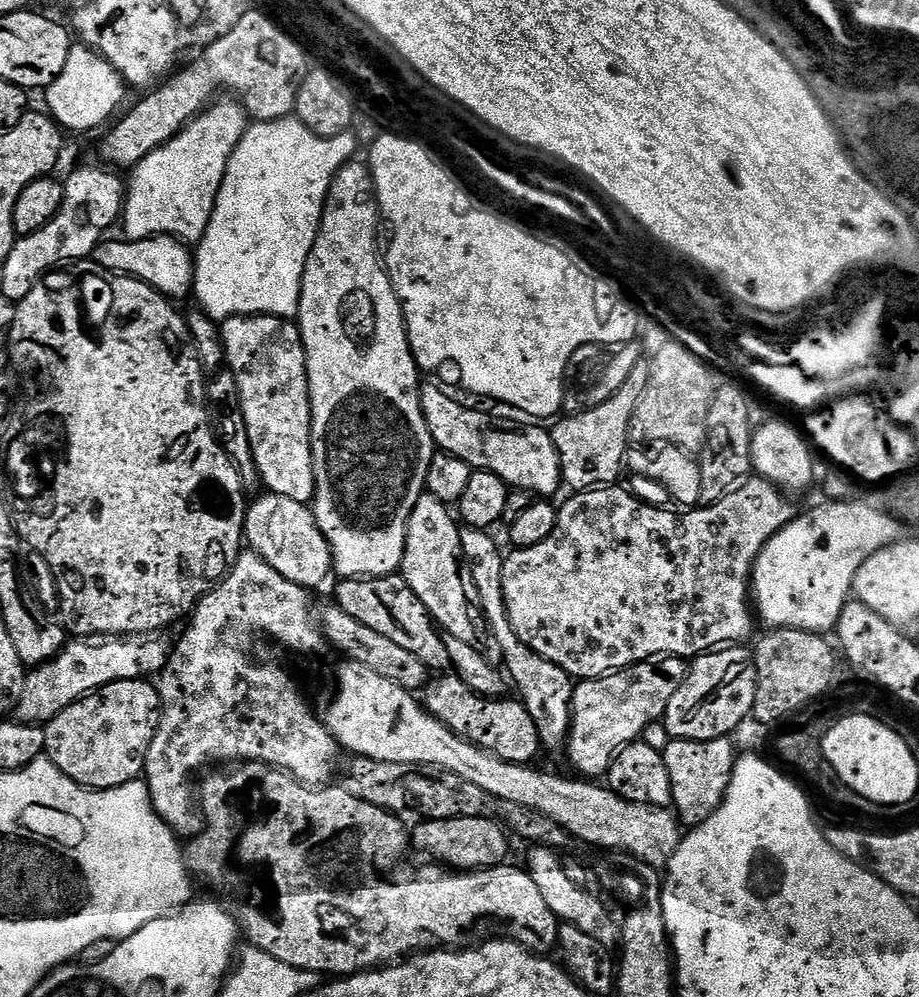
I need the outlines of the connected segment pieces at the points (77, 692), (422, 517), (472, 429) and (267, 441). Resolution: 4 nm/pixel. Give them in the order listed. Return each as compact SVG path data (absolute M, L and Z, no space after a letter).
M155 635L130 636L127 638L72 638L65 643L64 650L57 654L50 662L40 664L31 669L24 677L24 689L18 698L14 709L15 719L23 724L47 725L66 706L70 706L83 696L89 696L102 686L122 682L123 680L143 680L155 677L163 672L170 655L170 644L164 640L156 640Z
M427 494L418 498L408 519L402 575L410 586L410 590L414 590L414 594L418 594L418 598L428 607L428 613L447 635L457 636L462 638L462 642L470 642L470 646L483 649L484 643L489 643L490 640L488 619L484 617L484 611L478 598L478 586L474 586L474 578L468 569L468 561L464 559L460 541L461 525L458 523L457 517L453 513L452 517L448 512L451 512L449 505L443 504L438 498Z
M428 382L420 385L420 401L432 443L439 451L454 454L454 458L462 458L462 462L474 470L498 474L498 478L502 478L512 490L530 492L540 498L552 498L562 488L560 455L547 427L524 422L528 424L492 428L490 413L467 408L454 397L447 396L438 385Z
M232 316L223 321L219 329L227 367L238 382L252 457L260 471L263 487L271 495L311 505L316 494L312 465L312 403L308 397L308 367L299 327L282 316Z

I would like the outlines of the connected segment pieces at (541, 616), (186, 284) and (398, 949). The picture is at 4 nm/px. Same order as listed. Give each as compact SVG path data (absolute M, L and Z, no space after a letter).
M753 475L751 478L743 481L739 486L732 489L724 495L717 504L709 504L707 506L696 506L688 512L684 517L680 517L676 512L667 512L664 508L655 508L652 504L643 504L636 496L631 496L626 489L621 486L601 486L598 488L590 488L587 490L577 491L572 494L572 497L558 508L558 515L556 517L556 525L550 534L550 538L546 538L546 542L538 542L538 546L530 546L529 548L517 548L507 553L504 561L504 573L502 574L502 590L506 598L506 610L510 618L510 626L514 626L514 634L518 634L518 638L522 638L522 642L526 642L526 646L530 646L530 650L534 650L538 654L542 654L542 658L546 658L550 662L554 662L558 666L562 666L562 670L566 670L568 675L575 678L577 681L582 680L596 680L600 676L606 676L610 672L619 672L622 668L629 668L631 664L640 664L644 660L659 658L661 656L682 656L685 658L695 658L703 656L713 650L719 649L721 646L736 646L752 632L752 616L754 620L754 608L751 603L744 601L744 592L746 596L746 589L749 587L752 579L752 567L756 565L756 560L760 556L765 546L770 542L770 538L774 538L776 532L781 532L791 520L795 520L798 515L798 509L791 504L789 497L785 495L781 489L777 488L775 484L771 484L765 480L763 476Z
M151 236L145 240L101 239L92 251L90 259L108 272L118 272L122 276L133 276L142 280L162 296L177 298L193 291L194 288L194 256L189 245L175 236Z
M258 760L224 762L205 771L203 776L204 781L201 784L199 781L198 784L198 808L202 813L202 827L187 841L187 867L197 877L199 877L198 875L205 876L210 883L217 884L220 888L226 887L228 880L234 879L239 872L244 872L247 868L264 868L265 874L268 875L268 884L272 887L272 905L269 906L268 912L256 904L246 905L241 912L238 912L238 924L243 935L244 932L248 935L247 943L251 947L261 948L266 954L278 958L278 962L286 962L286 966L294 966L298 970L319 972L328 978L343 978L355 976L357 972L391 965L401 958L432 950L437 946L443 946L448 950L460 950L465 946L475 946L485 940L503 938L518 942L524 948L529 948L530 951L537 954L551 953L551 948L553 951L557 947L561 921L557 920L554 910L550 910L550 906L546 906L546 901L542 899L542 894L534 883L534 878L530 878L530 874L523 867L511 868L511 863L505 862L494 868L460 870L455 874L451 871L448 871L449 873L440 872L441 865L436 862L420 864L417 868L408 864L404 868L404 864L400 860L404 860L408 856L410 832L407 827L404 829L404 824L400 821L401 817L387 812L385 808L379 808L366 802L359 794L347 787L344 789L332 788L333 786L309 786L294 779L284 769L276 768L273 764L262 764Z

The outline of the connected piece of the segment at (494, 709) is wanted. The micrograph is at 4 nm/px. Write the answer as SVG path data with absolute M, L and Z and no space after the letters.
M444 674L441 680L433 679L423 689L422 703L436 720L441 720L454 734L463 736L471 744L477 744L498 758L515 764L531 765L542 749L538 738L538 726L530 718L530 710L516 698L489 698L480 696L466 686L455 674Z

